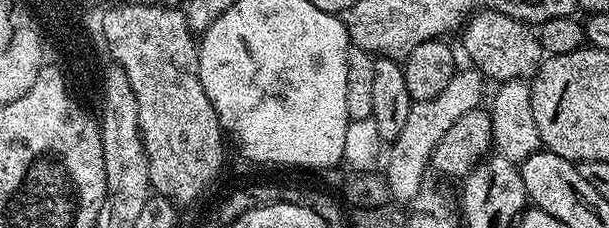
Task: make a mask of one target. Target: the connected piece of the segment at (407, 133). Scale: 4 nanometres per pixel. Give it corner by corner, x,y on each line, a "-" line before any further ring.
460,67
456,71
455,76
436,98
426,102
413,102
404,129
401,130
398,138
392,141
391,150
389,152
388,149
385,158
385,162
387,160
385,175
387,184
390,186
391,197
395,202
407,203
407,205
414,203
418,192
424,187
425,172
429,170
431,152
436,148
437,142
445,136
450,127
456,125
458,118
482,105
485,77
478,68
466,67

